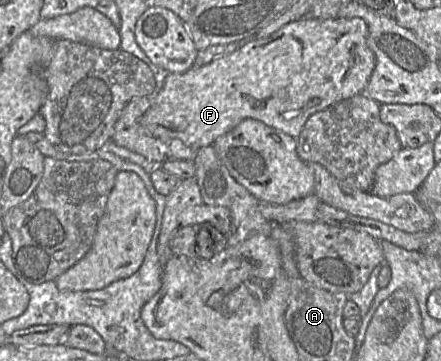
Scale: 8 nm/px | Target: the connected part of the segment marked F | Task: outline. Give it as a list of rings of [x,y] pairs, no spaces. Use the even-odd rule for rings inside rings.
[[[307,16],[291,22],[274,32],[269,37],[249,42],[242,46],[238,51],[216,58],[206,65],[201,67],[193,66],[186,72],[180,74],[168,73],[163,87],[158,89],[151,97],[151,104],[141,119],[141,125],[150,135],[161,141],[169,138],[178,138],[193,149],[212,145],[218,137],[234,129],[246,118],[259,120],[272,128],[297,138],[311,115],[365,91],[376,66],[375,55],[368,46],[367,38],[368,26],[361,18],[316,19]]]

